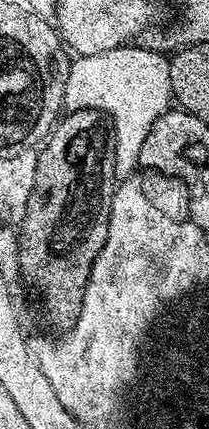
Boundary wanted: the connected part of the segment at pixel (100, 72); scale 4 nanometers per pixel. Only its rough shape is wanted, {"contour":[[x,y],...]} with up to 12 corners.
{"contour":[[138,45],[80,55],[62,105],[107,107],[122,180],[171,110],[170,61]]}

